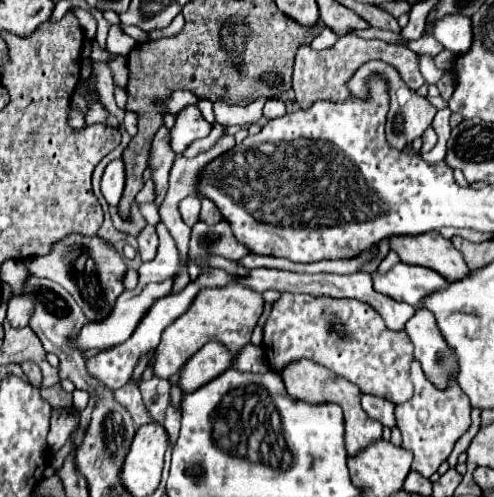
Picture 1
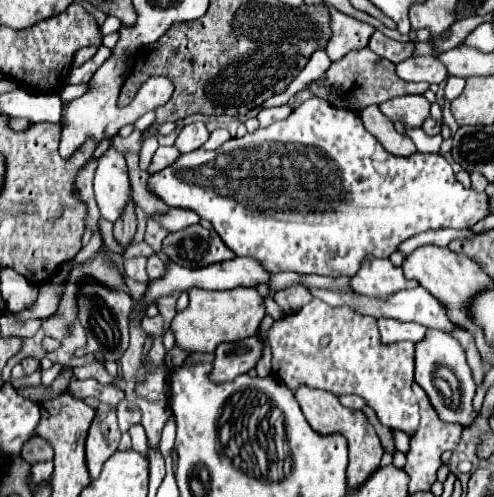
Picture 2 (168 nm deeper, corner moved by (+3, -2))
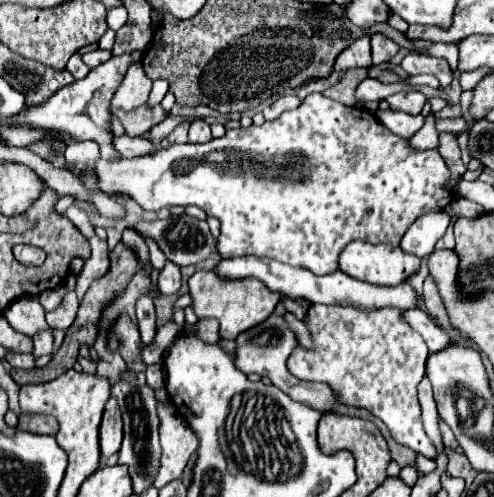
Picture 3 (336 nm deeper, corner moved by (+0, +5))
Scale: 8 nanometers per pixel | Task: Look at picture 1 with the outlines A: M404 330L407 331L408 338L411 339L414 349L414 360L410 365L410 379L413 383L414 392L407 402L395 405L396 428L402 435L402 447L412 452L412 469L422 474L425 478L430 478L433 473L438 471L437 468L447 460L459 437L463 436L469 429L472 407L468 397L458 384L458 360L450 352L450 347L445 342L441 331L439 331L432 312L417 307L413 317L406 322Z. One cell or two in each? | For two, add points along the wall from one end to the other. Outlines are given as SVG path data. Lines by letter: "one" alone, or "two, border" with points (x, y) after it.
A: two, border (414, 359), (422, 367), (424, 374), (440, 388), (446, 386), (449, 375), (457, 370)

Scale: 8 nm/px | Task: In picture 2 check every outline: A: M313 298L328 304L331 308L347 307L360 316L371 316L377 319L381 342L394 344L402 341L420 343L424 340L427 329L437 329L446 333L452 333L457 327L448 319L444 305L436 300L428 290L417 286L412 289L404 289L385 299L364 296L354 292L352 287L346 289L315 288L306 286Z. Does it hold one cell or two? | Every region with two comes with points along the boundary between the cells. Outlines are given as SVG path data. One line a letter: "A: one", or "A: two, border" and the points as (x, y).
A: two, border (377, 319), (393, 318), (406, 322), (413, 321), (420, 323), (426, 329)

